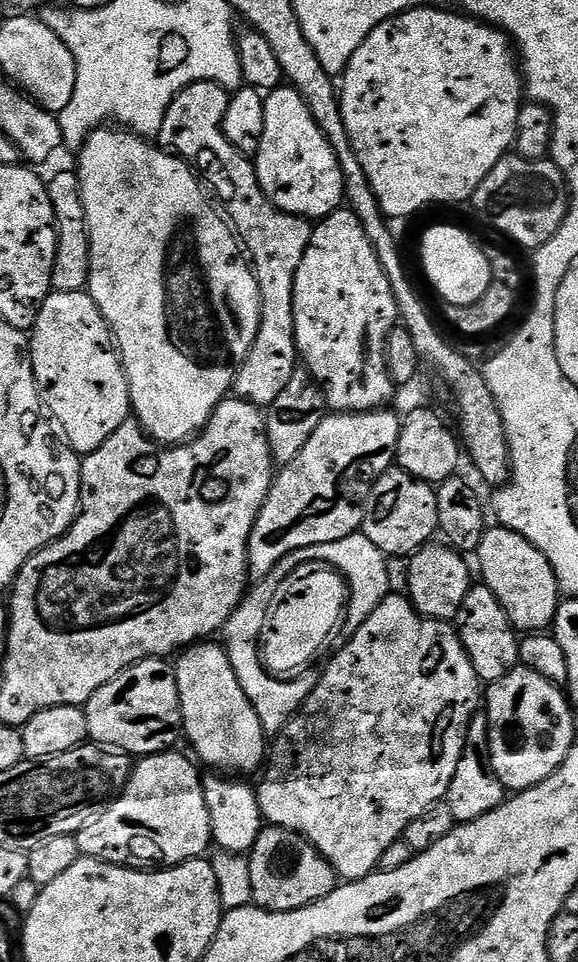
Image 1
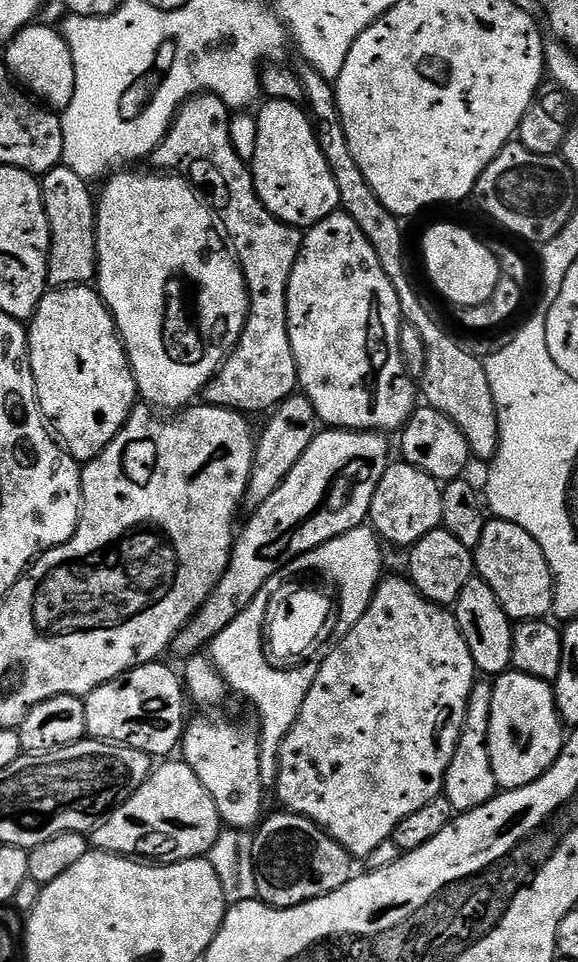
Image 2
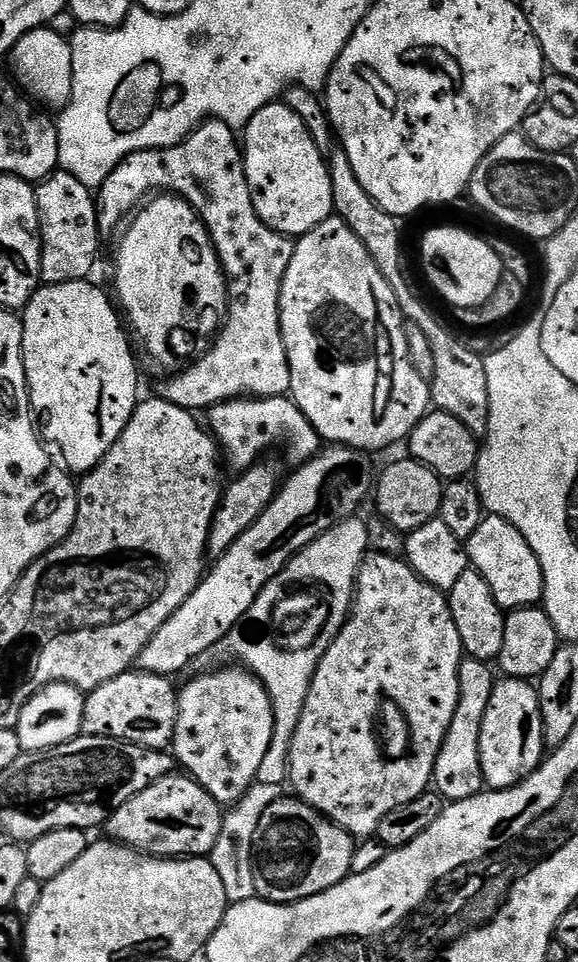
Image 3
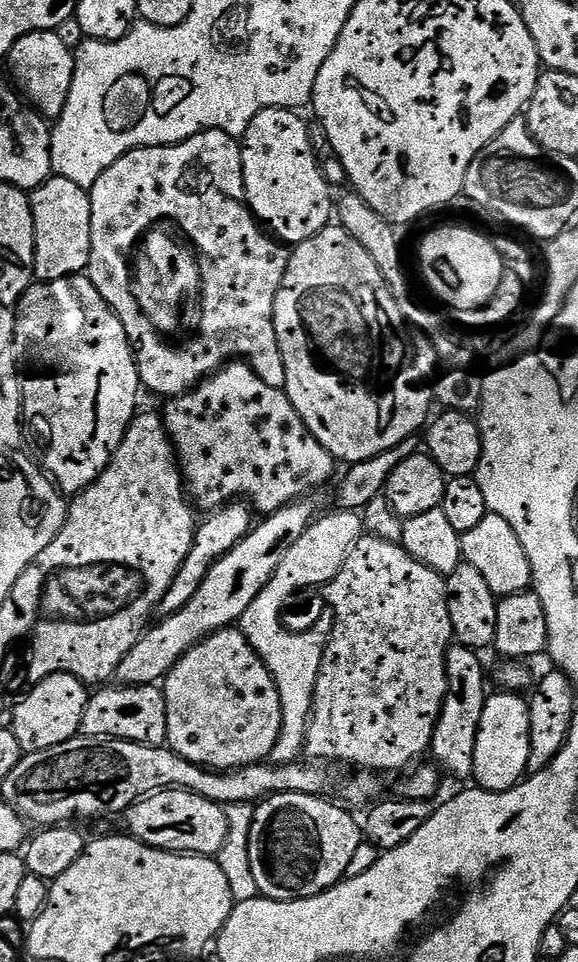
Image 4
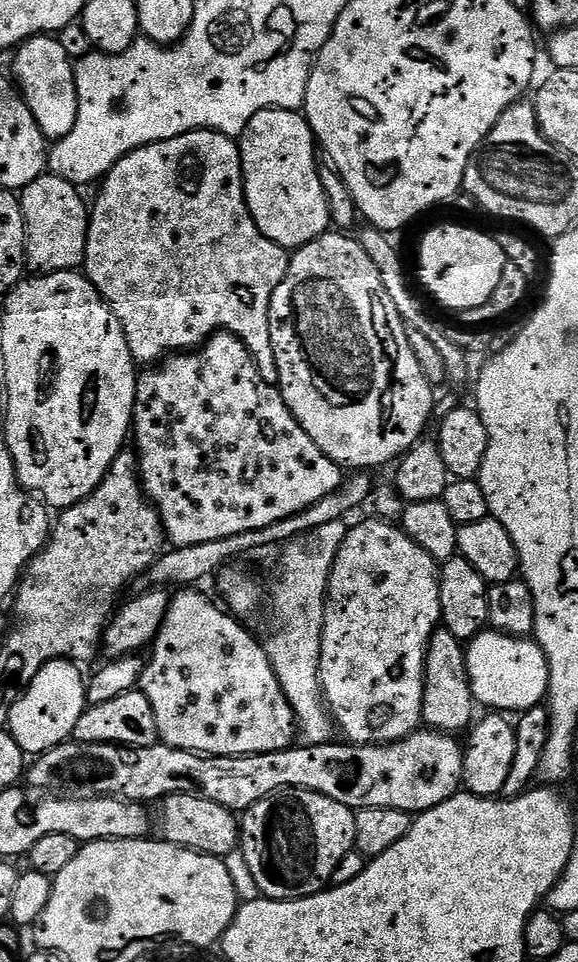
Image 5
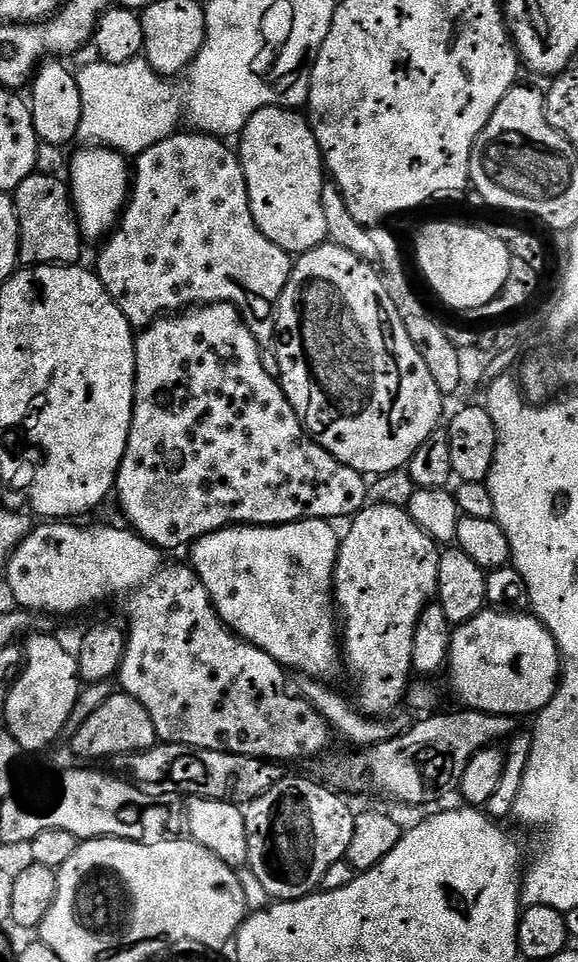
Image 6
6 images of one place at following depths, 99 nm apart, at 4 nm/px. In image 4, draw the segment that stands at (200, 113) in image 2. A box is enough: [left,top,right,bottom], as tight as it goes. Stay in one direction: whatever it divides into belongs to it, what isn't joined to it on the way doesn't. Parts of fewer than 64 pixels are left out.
[88,128,290,396]

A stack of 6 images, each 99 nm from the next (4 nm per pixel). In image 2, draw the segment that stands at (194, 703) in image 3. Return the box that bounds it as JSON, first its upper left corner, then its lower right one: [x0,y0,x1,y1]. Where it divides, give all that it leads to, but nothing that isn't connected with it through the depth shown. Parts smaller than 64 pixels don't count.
[182,714,266,830]

